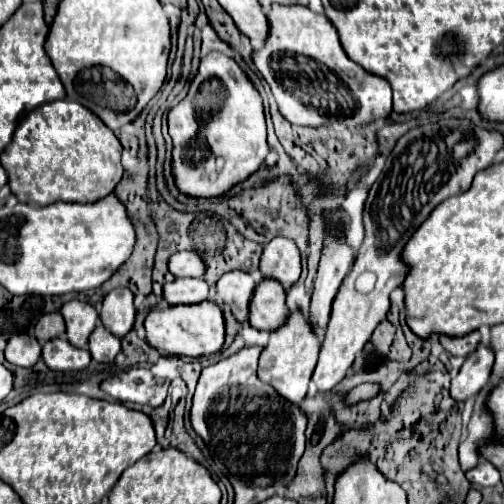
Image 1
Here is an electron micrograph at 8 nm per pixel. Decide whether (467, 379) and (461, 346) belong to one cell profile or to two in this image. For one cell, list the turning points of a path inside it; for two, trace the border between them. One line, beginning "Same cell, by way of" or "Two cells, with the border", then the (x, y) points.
Two cells, with the border (462, 359), (468, 357), (472, 352), (474, 352), (474, 350), (476, 350), (476, 348), (479, 346), (479, 343), (481, 342)

